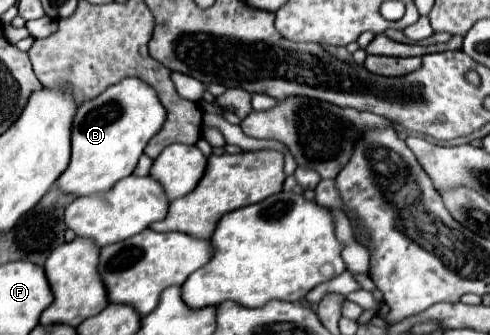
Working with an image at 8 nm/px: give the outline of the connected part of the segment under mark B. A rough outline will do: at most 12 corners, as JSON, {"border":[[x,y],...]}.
{"border":[[123,78],[83,102],[57,186],[107,192],[133,174],[167,110]]}

